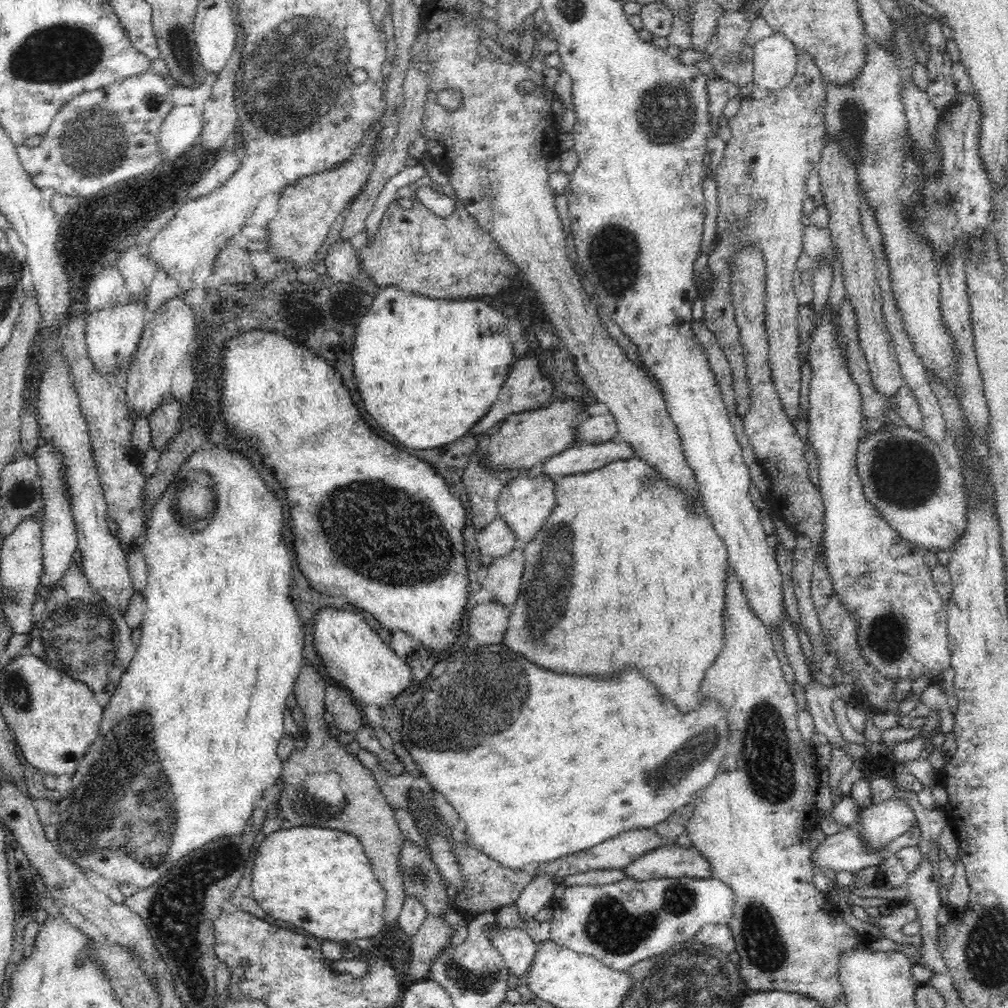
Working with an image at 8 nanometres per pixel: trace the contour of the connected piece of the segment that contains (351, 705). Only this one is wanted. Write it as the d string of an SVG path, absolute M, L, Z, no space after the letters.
M335 683L328 684L325 688L325 708L332 713L334 726L339 732L357 736L358 728L365 720L360 715L360 707L346 689Z

